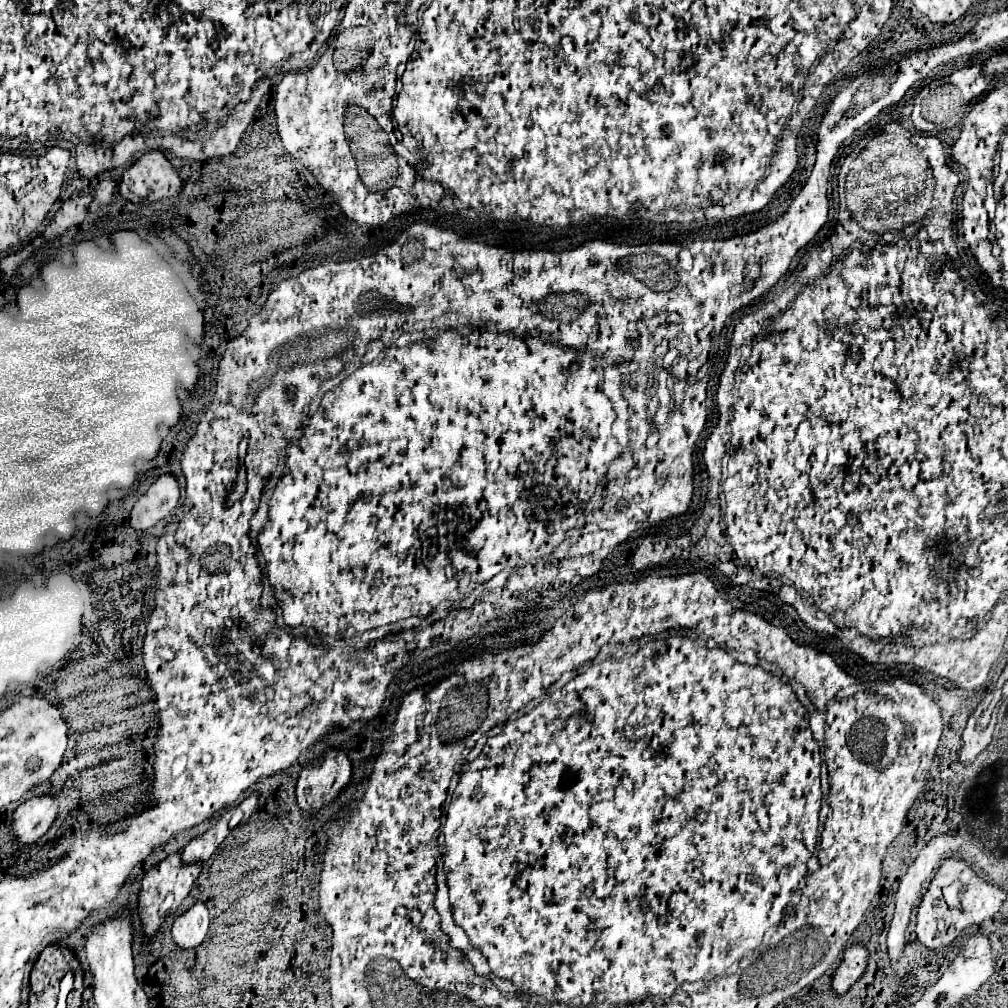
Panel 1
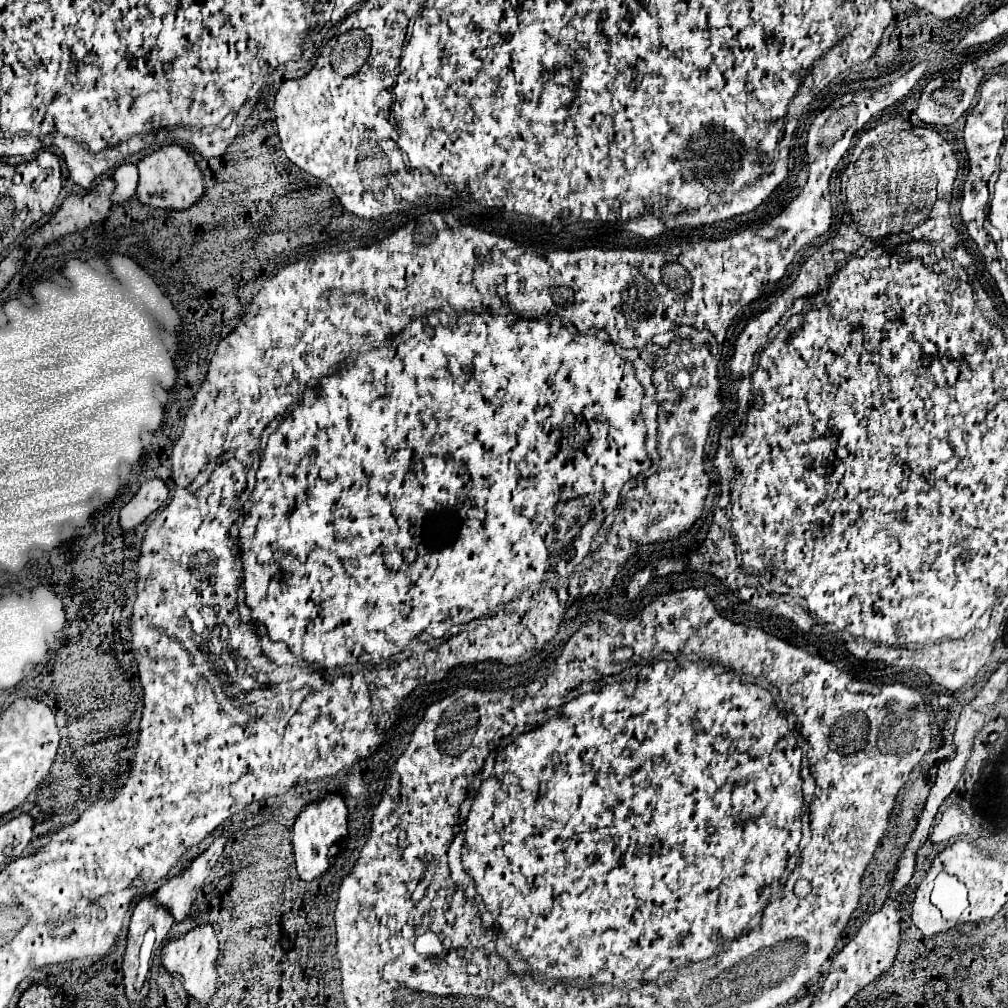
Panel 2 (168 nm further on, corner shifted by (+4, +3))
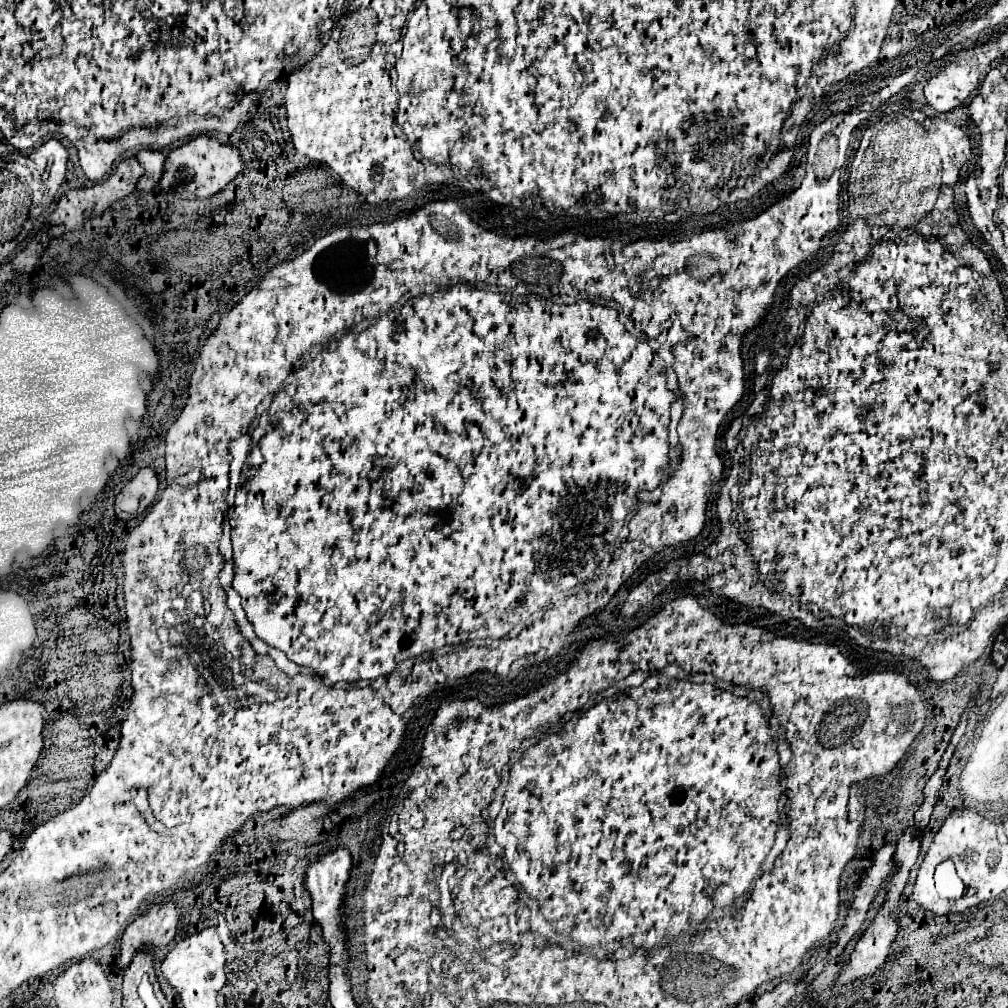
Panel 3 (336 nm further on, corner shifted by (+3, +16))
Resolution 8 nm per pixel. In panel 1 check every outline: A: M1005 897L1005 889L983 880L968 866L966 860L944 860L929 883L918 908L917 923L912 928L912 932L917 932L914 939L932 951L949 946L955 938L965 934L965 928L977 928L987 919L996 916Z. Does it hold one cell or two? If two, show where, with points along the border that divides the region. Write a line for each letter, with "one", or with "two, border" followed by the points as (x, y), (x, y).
A: one

